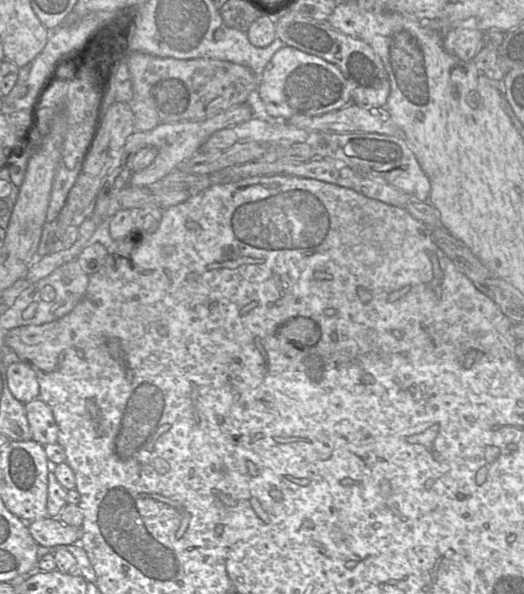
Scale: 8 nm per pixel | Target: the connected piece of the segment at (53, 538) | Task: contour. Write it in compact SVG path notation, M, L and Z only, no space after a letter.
M48 515L44 519L26 524L34 541L43 547L54 548L79 544L82 537L81 528L65 525L59 519Z

